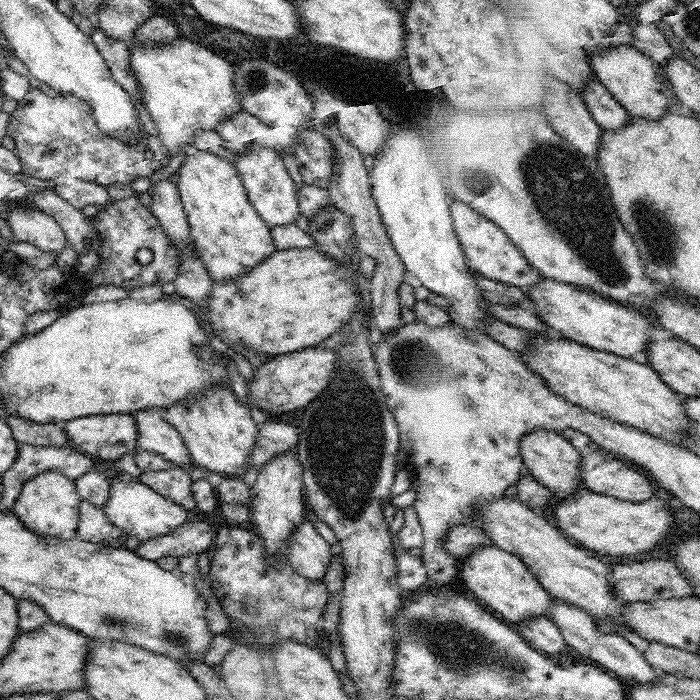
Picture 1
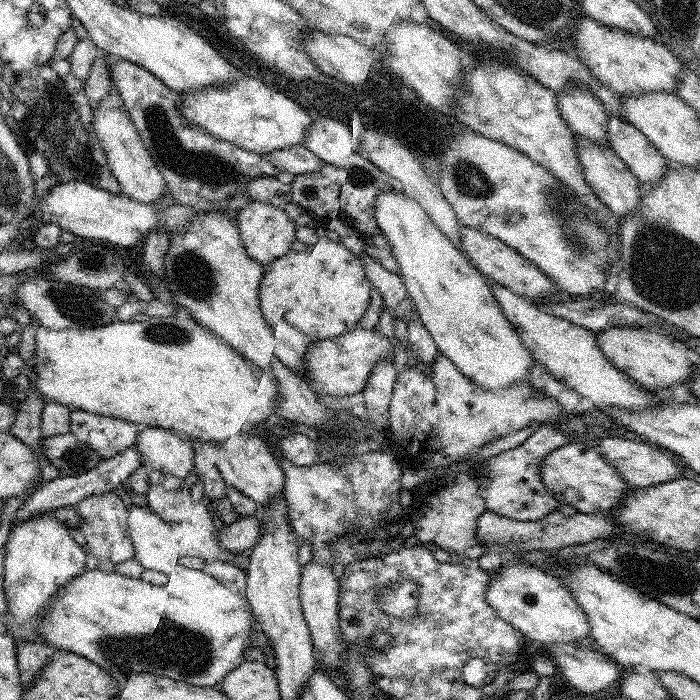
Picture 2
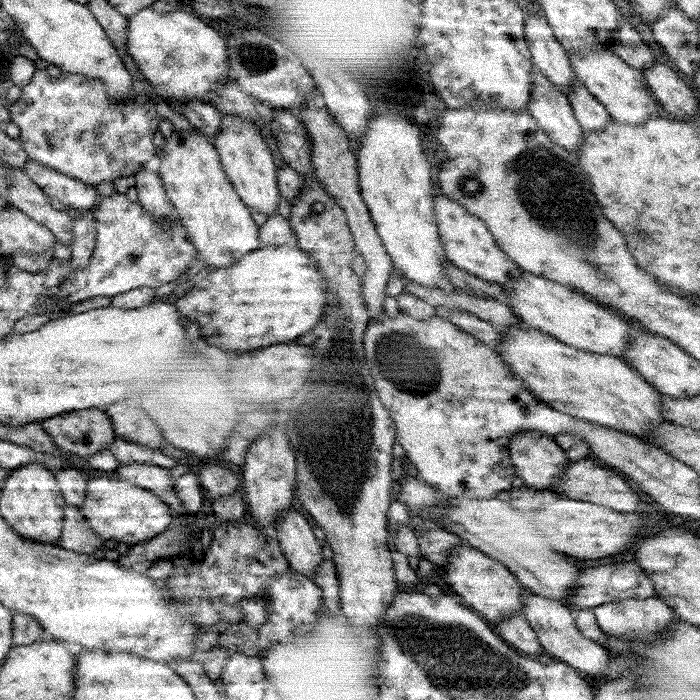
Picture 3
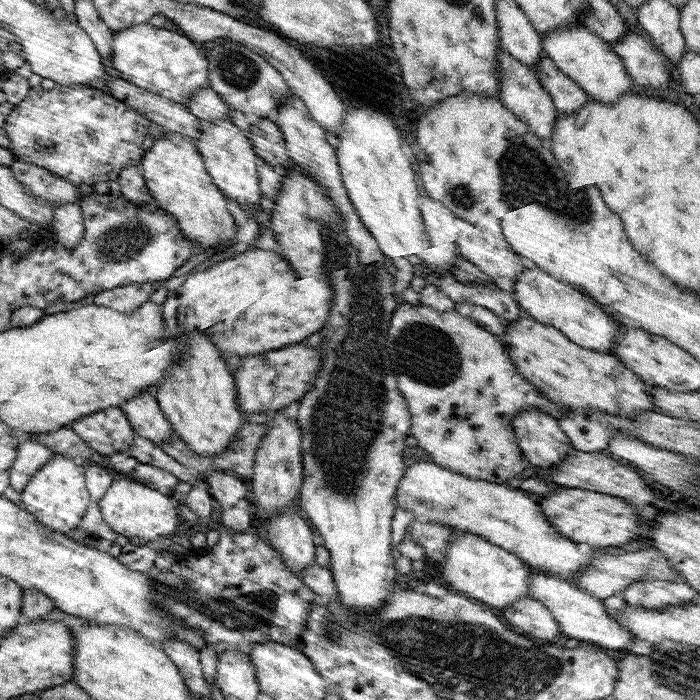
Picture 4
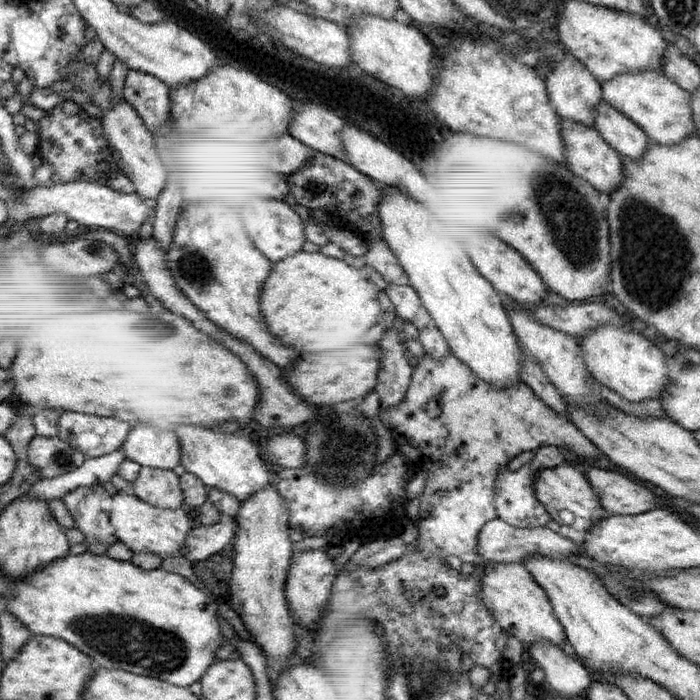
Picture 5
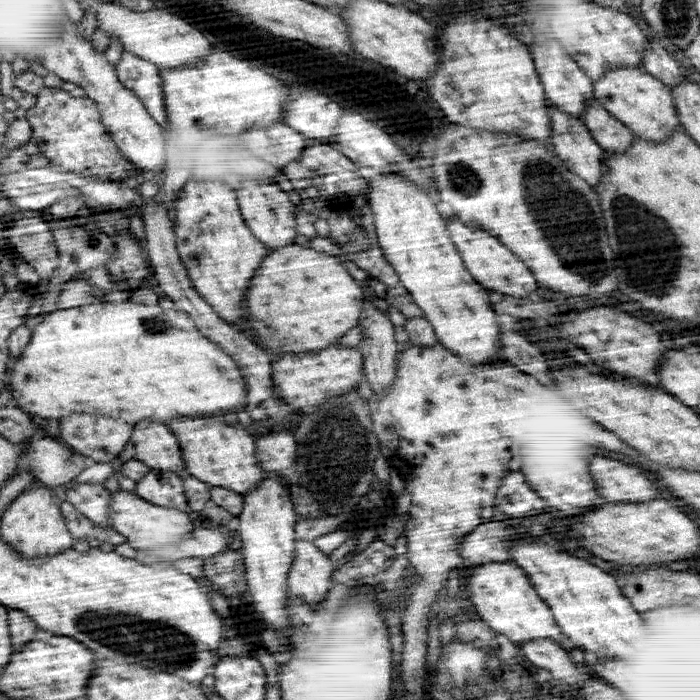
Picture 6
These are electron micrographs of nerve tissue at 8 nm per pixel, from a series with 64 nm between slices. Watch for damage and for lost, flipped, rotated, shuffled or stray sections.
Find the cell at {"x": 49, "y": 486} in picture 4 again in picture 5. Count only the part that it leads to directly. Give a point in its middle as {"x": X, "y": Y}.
{"x": 24, "y": 537}

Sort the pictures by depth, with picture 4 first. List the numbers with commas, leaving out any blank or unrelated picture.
4, 3, 1, 6, 5, 2

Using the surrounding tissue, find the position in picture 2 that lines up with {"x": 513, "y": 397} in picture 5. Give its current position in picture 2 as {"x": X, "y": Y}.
{"x": 504, "y": 384}

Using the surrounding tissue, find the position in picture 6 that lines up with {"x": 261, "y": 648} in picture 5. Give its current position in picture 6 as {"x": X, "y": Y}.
{"x": 273, "y": 645}

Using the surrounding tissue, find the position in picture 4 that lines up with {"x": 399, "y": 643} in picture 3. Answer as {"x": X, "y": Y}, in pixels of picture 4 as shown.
{"x": 399, "y": 651}

